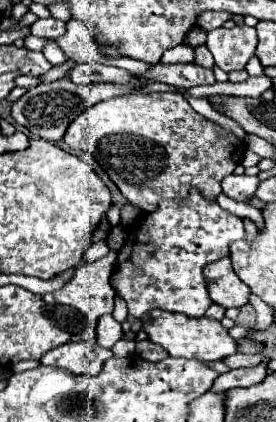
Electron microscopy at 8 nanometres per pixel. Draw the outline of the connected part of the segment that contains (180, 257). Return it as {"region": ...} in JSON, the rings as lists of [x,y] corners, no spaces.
{"region":[[[191,190],[191,196],[183,202],[161,200],[159,208],[153,214],[143,214],[139,222],[133,228],[129,228],[125,244],[119,250],[117,262],[113,268],[113,274],[115,274],[113,288],[127,302],[129,314],[133,314],[139,320],[147,320],[147,312],[155,308],[201,318],[205,316],[205,310],[211,306],[211,298],[205,288],[203,266],[219,260],[221,256],[227,256],[229,244],[235,240],[241,240],[243,236],[245,236],[243,220],[239,216],[225,212],[215,202],[201,200],[201,194],[197,190]]]}

